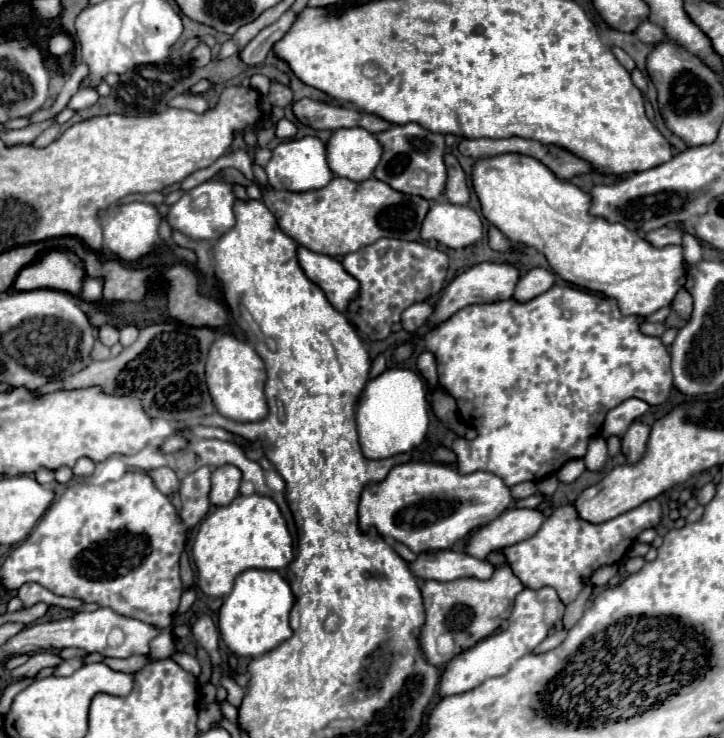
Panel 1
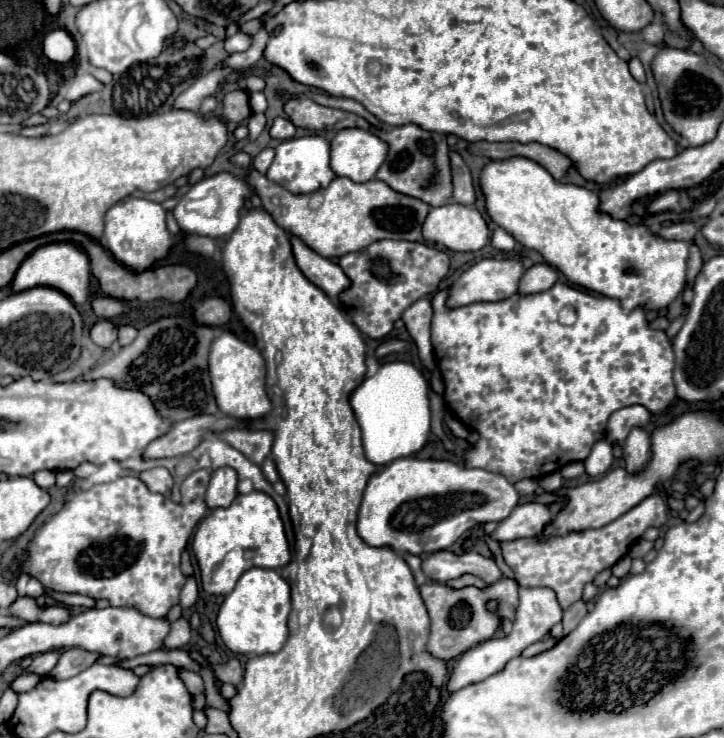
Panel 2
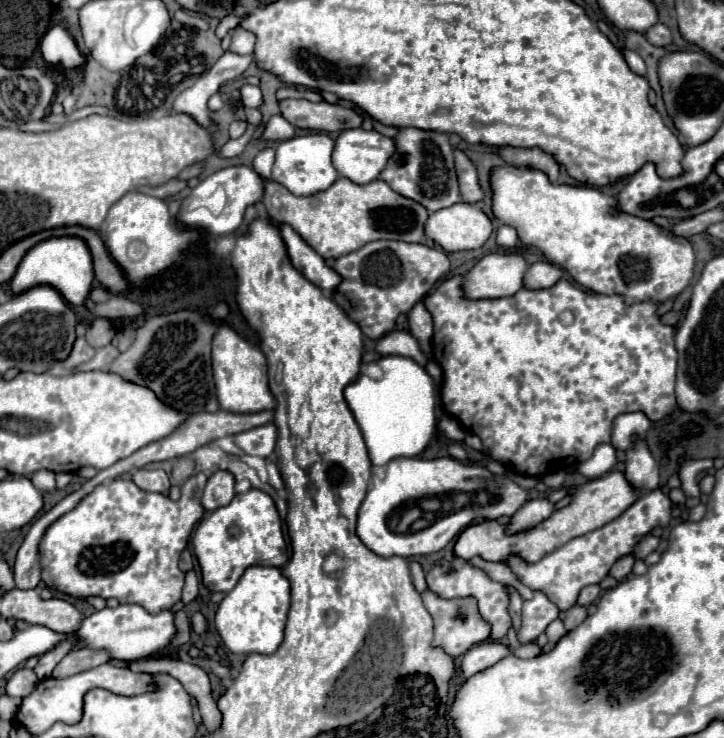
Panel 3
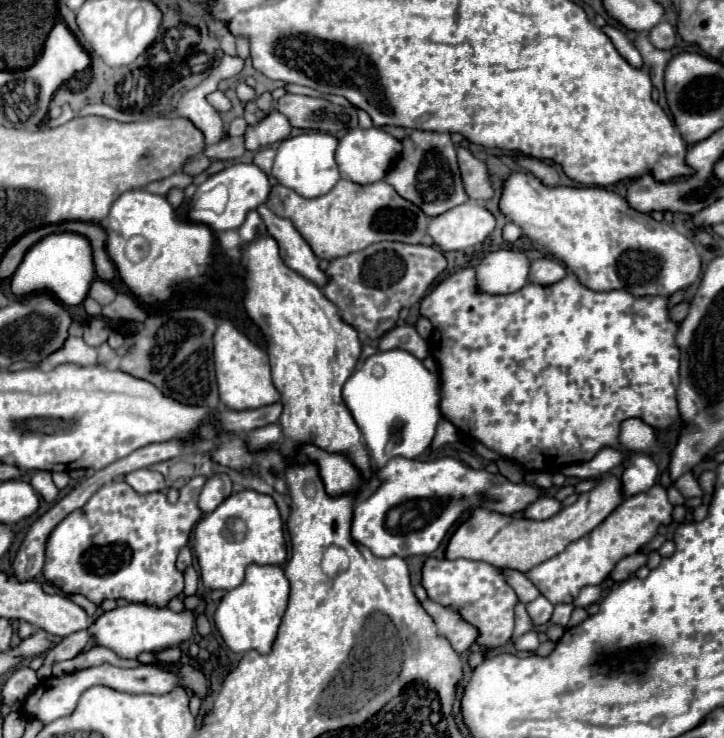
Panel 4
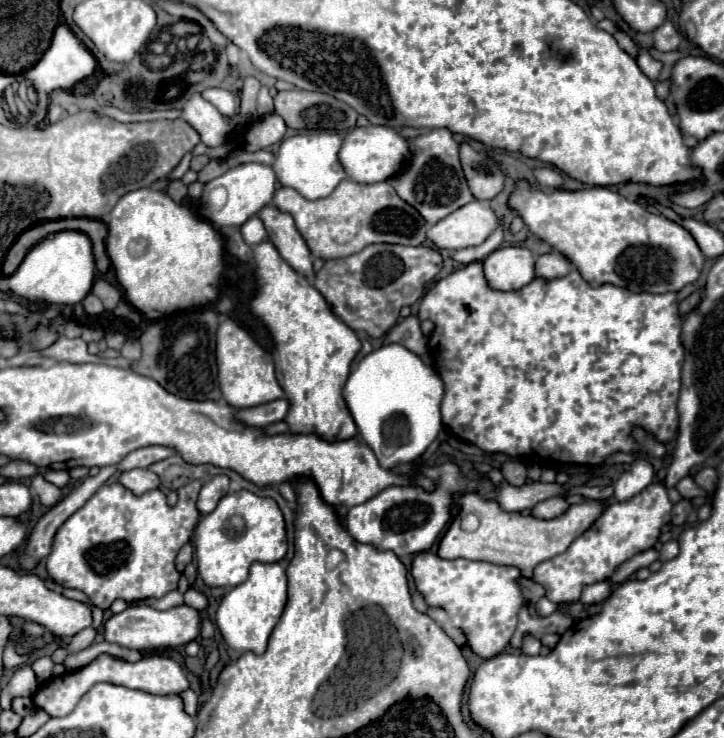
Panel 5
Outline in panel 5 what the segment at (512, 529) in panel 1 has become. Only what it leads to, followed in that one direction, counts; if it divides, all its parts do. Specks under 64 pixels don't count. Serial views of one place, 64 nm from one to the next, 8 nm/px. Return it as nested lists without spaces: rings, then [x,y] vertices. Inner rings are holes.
[[[554,496],[548,500],[542,500],[532,508],[532,516],[536,518],[556,518],[568,510],[568,504],[562,496]]]

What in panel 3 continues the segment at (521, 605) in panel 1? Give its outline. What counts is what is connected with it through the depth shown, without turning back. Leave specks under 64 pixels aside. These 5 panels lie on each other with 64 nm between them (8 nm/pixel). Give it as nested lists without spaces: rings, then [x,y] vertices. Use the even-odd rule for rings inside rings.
[[[536,590],[534,596],[530,600],[522,602],[522,626],[516,632],[516,638],[520,644],[528,644],[534,642],[540,634],[546,632],[548,624],[558,620],[560,610],[556,608],[556,604],[552,604],[552,600]],[[488,640],[484,644],[478,644],[474,648],[470,648],[464,656],[462,656],[462,664],[460,664],[460,672],[464,676],[464,680],[468,680],[470,676],[474,676],[476,672],[482,672],[484,668],[490,668],[492,664],[496,664],[498,660],[502,660],[504,656],[510,656],[512,650],[510,646],[506,646],[504,642],[494,642]]]

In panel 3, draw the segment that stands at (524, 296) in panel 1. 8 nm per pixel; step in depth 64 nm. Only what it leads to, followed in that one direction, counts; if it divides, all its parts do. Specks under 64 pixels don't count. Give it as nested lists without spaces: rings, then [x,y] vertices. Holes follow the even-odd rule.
[[[540,260],[536,264],[532,264],[526,274],[524,274],[524,288],[528,290],[542,290],[542,288],[550,288],[552,284],[556,284],[562,278],[562,270],[546,260]]]

